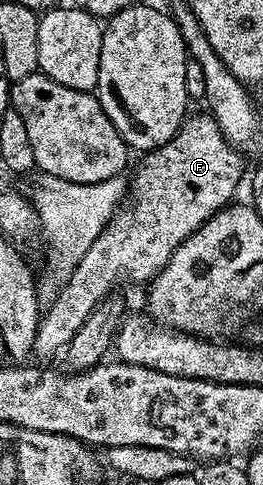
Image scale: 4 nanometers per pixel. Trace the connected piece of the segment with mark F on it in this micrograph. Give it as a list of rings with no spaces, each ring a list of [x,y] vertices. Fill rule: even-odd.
[[[210,114],[203,115],[189,115],[180,125],[180,130],[174,134],[174,138],[170,138],[170,142],[166,142],[161,148],[143,153],[141,160],[144,161],[137,166],[136,173],[130,176],[122,207],[113,213],[108,224],[86,250],[86,254],[83,254],[76,267],[67,273],[68,281],[58,288],[53,301],[41,315],[33,346],[36,356],[63,353],[86,322],[86,318],[92,316],[92,312],[108,295],[120,288],[118,286],[123,280],[133,280],[136,284],[142,283],[141,285],[151,281],[152,277],[157,276],[166,266],[166,262],[170,262],[174,250],[182,246],[184,239],[194,234],[194,230],[201,228],[213,214],[227,208],[235,197],[232,195],[244,176],[245,157],[222,134],[216,119]]]

